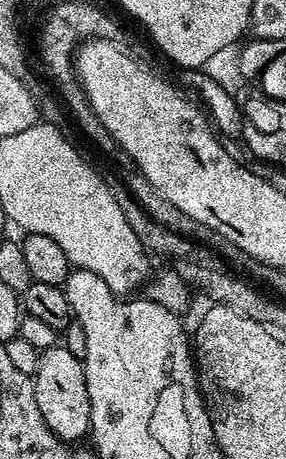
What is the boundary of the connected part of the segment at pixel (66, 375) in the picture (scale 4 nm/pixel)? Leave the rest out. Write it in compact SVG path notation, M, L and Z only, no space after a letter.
M63 346L45 348L38 358L38 370L34 377L34 398L46 426L58 439L65 442L80 442L89 435L92 419L90 418L90 394L86 390L84 362L70 354Z

